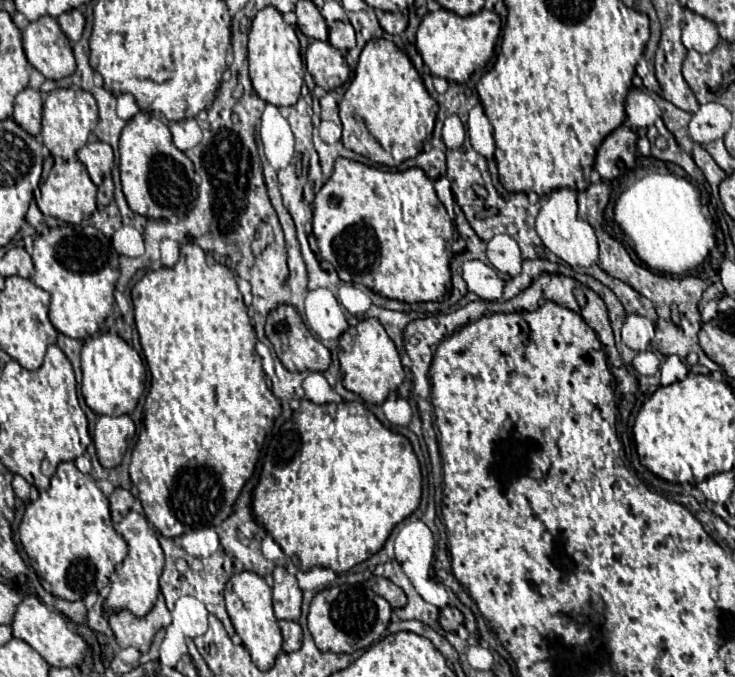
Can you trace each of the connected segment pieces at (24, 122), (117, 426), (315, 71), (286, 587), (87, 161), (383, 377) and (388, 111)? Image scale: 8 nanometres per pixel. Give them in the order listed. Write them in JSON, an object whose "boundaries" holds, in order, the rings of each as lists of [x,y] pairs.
{"boundaries":[[[[24,88],[14,100],[14,116],[12,118],[28,134],[38,136],[40,128],[42,128],[42,96],[40,96],[40,90]]],[[[100,416],[94,428],[94,446],[104,468],[114,468],[122,462],[136,426],[130,416]]],[[[310,42],[306,50],[306,64],[314,82],[326,92],[342,86],[350,76],[350,68],[344,56],[340,54],[340,50],[332,48],[330,42]]],[[[284,566],[274,568],[274,614],[278,620],[298,620],[302,606],[302,590],[294,574]]],[[[90,142],[84,148],[80,148],[78,152],[80,162],[88,168],[88,174],[92,178],[92,182],[96,186],[102,184],[104,176],[110,172],[110,168],[114,166],[114,152],[112,146],[108,142]]],[[[376,318],[358,320],[338,338],[338,342],[342,382],[348,390],[362,396],[370,404],[382,404],[392,392],[398,390],[398,386],[404,380],[404,368],[394,342],[384,332],[380,320]]],[[[384,38],[370,40],[362,48],[362,54],[360,54],[354,70],[354,78],[340,100],[340,120],[344,126],[342,144],[352,152],[362,154],[370,162],[398,166],[400,162],[414,158],[422,150],[424,140],[428,138],[428,134],[434,128],[436,112],[438,112],[438,104],[436,104],[436,100],[430,98],[420,74],[416,72],[414,64],[410,62],[410,58],[390,40],[384,40]]]]}

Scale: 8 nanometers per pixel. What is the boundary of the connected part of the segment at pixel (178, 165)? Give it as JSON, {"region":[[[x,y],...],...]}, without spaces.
{"region":[[[138,112],[122,130],[120,176],[128,206],[136,214],[152,220],[176,222],[190,212],[194,200],[198,198],[192,160],[172,144],[170,128],[162,122],[162,118],[156,118],[150,112]]]}

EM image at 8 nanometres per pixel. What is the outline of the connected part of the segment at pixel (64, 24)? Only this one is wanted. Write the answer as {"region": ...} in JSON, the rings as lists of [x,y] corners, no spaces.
{"region":[[[70,10],[66,14],[62,14],[58,18],[58,24],[62,28],[62,32],[72,40],[72,42],[78,42],[80,36],[82,36],[82,30],[84,30],[84,16],[78,12],[78,10]]]}

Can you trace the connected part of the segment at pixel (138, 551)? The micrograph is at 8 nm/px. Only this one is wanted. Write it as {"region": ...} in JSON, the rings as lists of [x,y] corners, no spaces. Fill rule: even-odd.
{"region":[[[130,510],[128,516],[124,516],[124,520],[116,524],[116,530],[124,536],[124,540],[128,544],[128,556],[124,558],[122,566],[118,568],[120,580],[112,584],[112,590],[104,602],[104,610],[106,610],[106,614],[110,614],[112,610],[128,608],[136,616],[144,616],[154,606],[156,596],[160,592],[158,580],[162,574],[162,566],[164,566],[164,552],[156,540],[156,532],[150,526],[150,522],[146,520],[146,516],[142,516],[134,510]]]}

